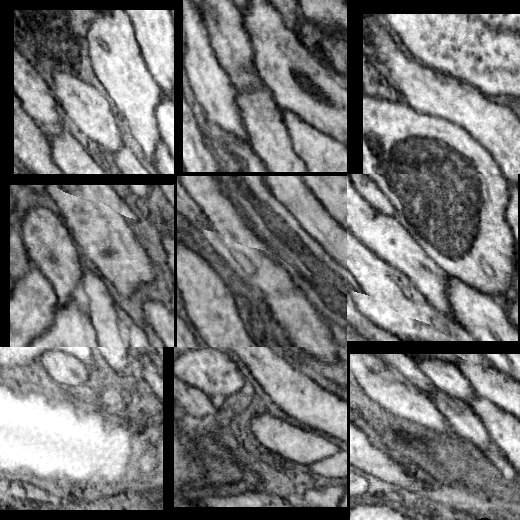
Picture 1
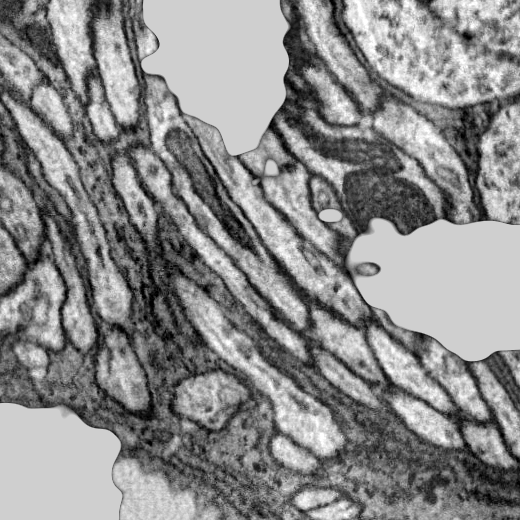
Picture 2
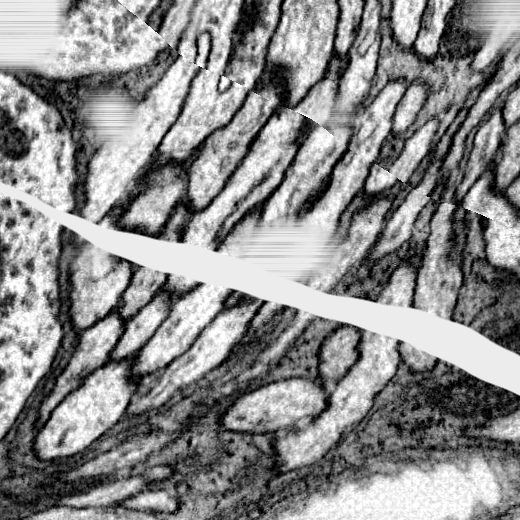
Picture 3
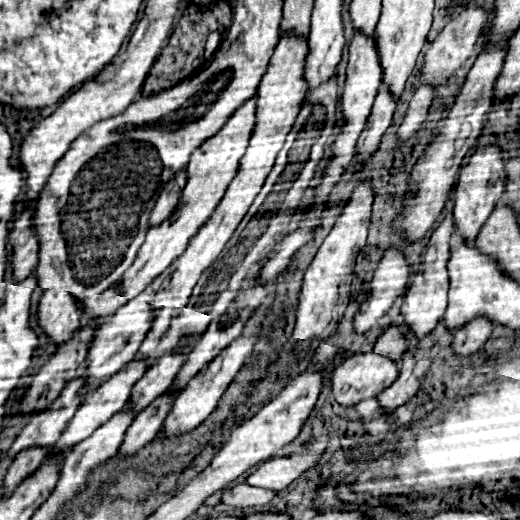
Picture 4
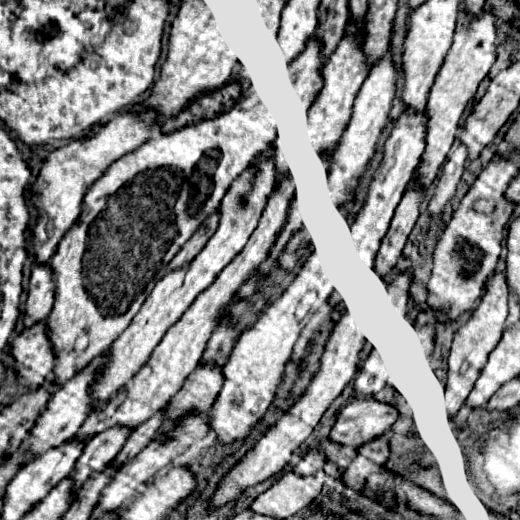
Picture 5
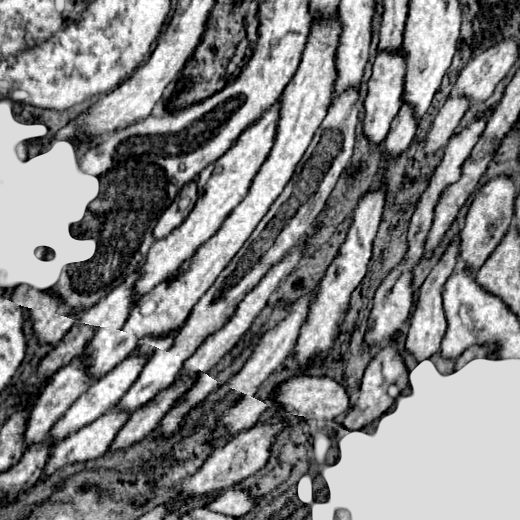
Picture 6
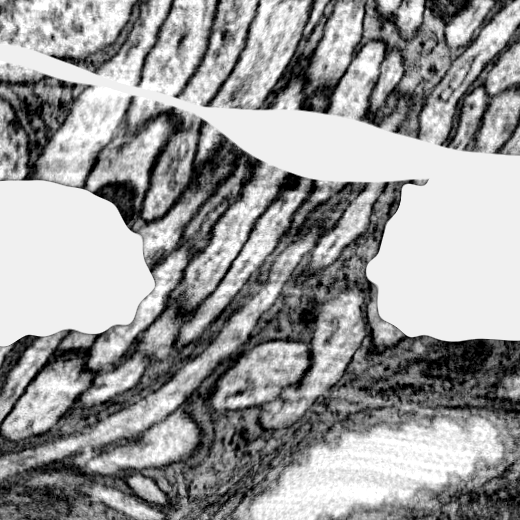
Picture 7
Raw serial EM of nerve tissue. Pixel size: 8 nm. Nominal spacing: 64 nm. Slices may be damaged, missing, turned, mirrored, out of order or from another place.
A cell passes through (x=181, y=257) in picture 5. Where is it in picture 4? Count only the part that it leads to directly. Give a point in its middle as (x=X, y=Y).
(x=164, y=205)

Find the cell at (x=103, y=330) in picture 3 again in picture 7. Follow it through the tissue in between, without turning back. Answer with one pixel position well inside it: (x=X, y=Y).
(x=37, y=356)

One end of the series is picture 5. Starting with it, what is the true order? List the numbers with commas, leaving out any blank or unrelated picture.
5, 1, 4, 6, 2, 7, 3

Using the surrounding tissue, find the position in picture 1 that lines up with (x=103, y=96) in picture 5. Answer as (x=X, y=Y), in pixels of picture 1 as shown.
(x=457, y=58)

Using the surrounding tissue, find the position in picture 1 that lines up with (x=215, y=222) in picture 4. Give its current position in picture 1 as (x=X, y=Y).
(x=327, y=223)

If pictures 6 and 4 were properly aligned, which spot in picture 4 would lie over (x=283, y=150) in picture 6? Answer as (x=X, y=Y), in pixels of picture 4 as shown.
(x=273, y=122)

